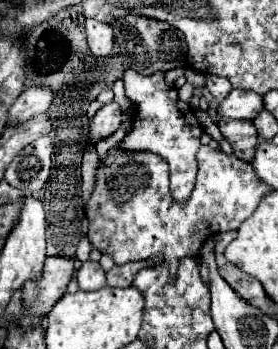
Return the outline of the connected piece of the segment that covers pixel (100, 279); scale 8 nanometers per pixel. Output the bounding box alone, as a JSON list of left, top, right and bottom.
[77,261,105,291]

